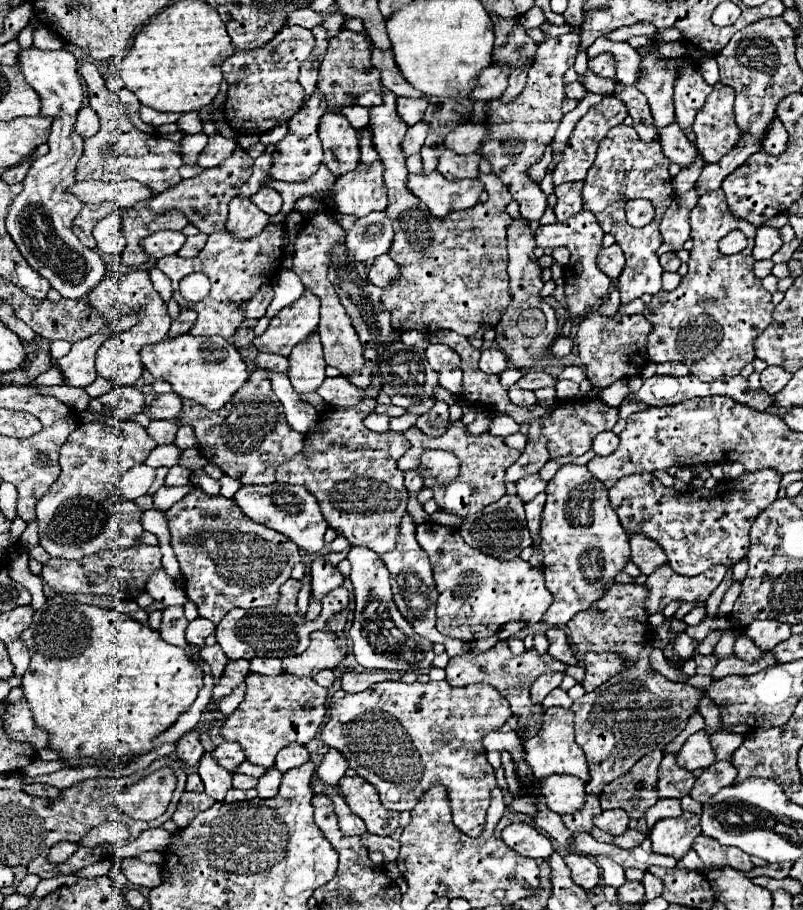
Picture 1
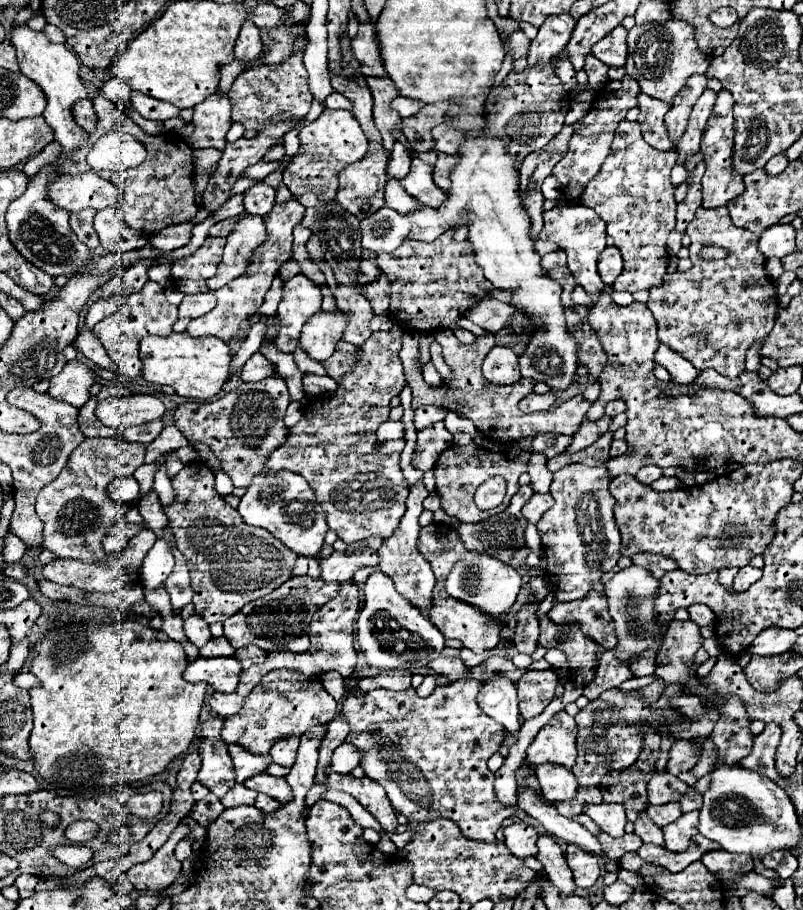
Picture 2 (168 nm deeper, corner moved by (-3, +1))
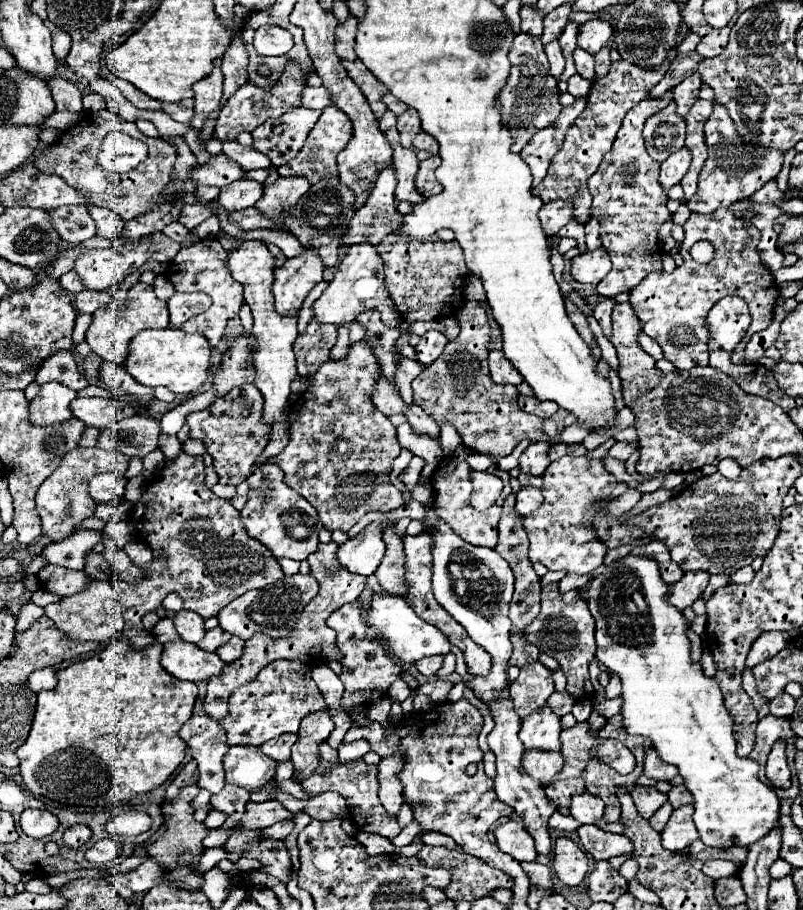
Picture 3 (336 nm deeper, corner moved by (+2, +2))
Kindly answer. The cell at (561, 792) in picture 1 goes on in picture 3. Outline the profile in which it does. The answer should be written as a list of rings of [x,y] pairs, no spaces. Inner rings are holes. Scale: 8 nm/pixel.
[[[525,750],[523,768],[531,778],[539,780],[541,784],[549,784],[555,780],[555,774],[561,772],[563,756],[561,752],[543,754],[543,750]]]

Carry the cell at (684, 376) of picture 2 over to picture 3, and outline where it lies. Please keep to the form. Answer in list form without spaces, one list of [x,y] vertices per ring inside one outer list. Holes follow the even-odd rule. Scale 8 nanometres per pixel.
[[[639,334],[639,346],[641,346],[647,354],[651,354],[655,360],[663,358],[663,352],[661,352],[659,344],[657,344],[653,338],[649,338],[647,334]]]

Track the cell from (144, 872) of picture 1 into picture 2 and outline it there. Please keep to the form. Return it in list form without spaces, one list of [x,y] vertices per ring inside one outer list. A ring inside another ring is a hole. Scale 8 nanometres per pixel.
[[[172,833],[170,839],[164,843],[164,847],[160,847],[160,851],[152,855],[152,859],[148,859],[146,863],[138,863],[128,871],[128,879],[138,891],[160,893],[162,889],[170,887],[176,881],[182,869],[182,863],[176,861],[174,857],[176,843],[178,833]]]

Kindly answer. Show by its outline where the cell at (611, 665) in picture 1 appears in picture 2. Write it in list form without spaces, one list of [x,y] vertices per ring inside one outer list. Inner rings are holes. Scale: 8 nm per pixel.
[[[604,651],[598,659],[596,677],[594,677],[592,683],[588,683],[584,687],[584,695],[592,701],[602,691],[606,691],[610,687],[618,687],[620,683],[624,683],[626,679],[632,679],[632,677],[634,677],[634,673],[630,669],[630,663],[624,663],[622,659],[616,659],[614,651]]]

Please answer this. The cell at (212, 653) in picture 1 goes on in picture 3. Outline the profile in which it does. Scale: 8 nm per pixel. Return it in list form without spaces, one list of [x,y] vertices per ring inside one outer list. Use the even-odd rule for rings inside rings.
[[[213,628],[213,630],[207,630],[207,634],[203,636],[203,640],[197,644],[199,648],[207,650],[207,652],[215,652],[223,642],[227,642],[231,636],[223,630],[223,628]]]

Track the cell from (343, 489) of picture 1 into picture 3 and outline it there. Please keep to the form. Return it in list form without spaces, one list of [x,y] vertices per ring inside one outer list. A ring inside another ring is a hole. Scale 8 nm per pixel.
[[[365,340],[349,348],[345,360],[329,360],[313,376],[297,376],[301,380],[313,382],[309,388],[291,404],[289,410],[289,444],[279,454],[269,458],[285,472],[285,482],[297,494],[301,494],[321,516],[327,530],[349,530],[367,512],[379,510],[383,514],[403,506],[401,492],[391,484],[391,464],[399,456],[401,446],[395,436],[395,426],[389,418],[379,412],[371,402],[371,390],[381,376],[381,366],[373,356],[373,350]]]

